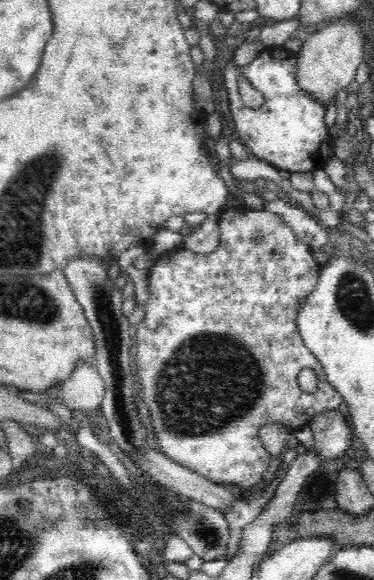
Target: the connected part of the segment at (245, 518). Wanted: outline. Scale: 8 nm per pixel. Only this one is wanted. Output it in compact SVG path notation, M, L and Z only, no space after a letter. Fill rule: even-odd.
M281 460L277 470L274 474L270 475L272 484L269 484L265 490L265 494L263 494L260 499L250 502L250 504L241 499L226 507L225 518L228 522L228 526L230 526L230 544L228 544L228 554L226 554L227 561L231 561L237 554L244 527L251 524L260 516L263 507L274 497L278 489L278 484L282 482L288 469L289 468L284 465L284 461Z

